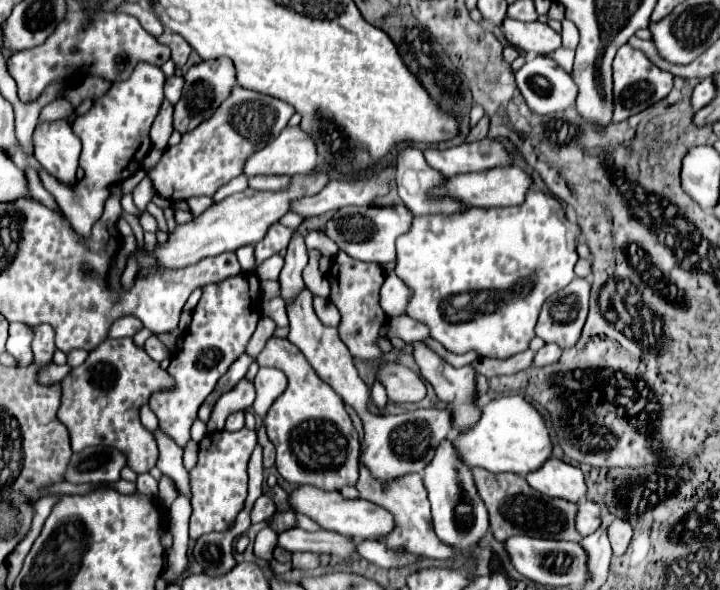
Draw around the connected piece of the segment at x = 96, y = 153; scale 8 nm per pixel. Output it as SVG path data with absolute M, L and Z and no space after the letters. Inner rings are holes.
M139 62L133 74L123 82L113 82L111 88L93 100L93 106L89 112L77 116L73 122L73 132L79 136L82 144L82 152L91 152L91 160L87 160L87 170L81 180L75 184L63 184L47 172L39 172L45 188L53 194L57 200L61 212L67 216L75 232L89 236L93 224L101 216L101 208L105 206L105 200L109 196L107 186L113 182L121 182L129 176L133 176L143 166L143 158L151 150L149 130L159 114L159 108L163 104L163 72L159 66Z

